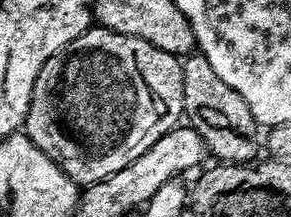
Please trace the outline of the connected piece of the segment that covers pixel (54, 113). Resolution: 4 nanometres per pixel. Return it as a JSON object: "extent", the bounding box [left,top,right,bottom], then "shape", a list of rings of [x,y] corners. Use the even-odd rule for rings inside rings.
{"extent":[30,26,184,182],"shape":[[[92,26],[84,34],[80,34],[80,38],[68,42],[64,50],[52,54],[52,58],[48,58],[44,66],[40,66],[32,94],[34,100],[30,103],[30,116],[46,120],[42,124],[44,131],[54,132],[58,140],[66,136],[70,143],[67,148],[49,149],[54,161],[61,164],[66,175],[75,182],[81,181],[81,176],[86,176],[89,172],[94,172],[94,180],[102,180],[136,162],[136,158],[143,156],[164,133],[179,127],[184,116],[182,60],[152,46],[152,42],[144,42],[144,38]]]}

